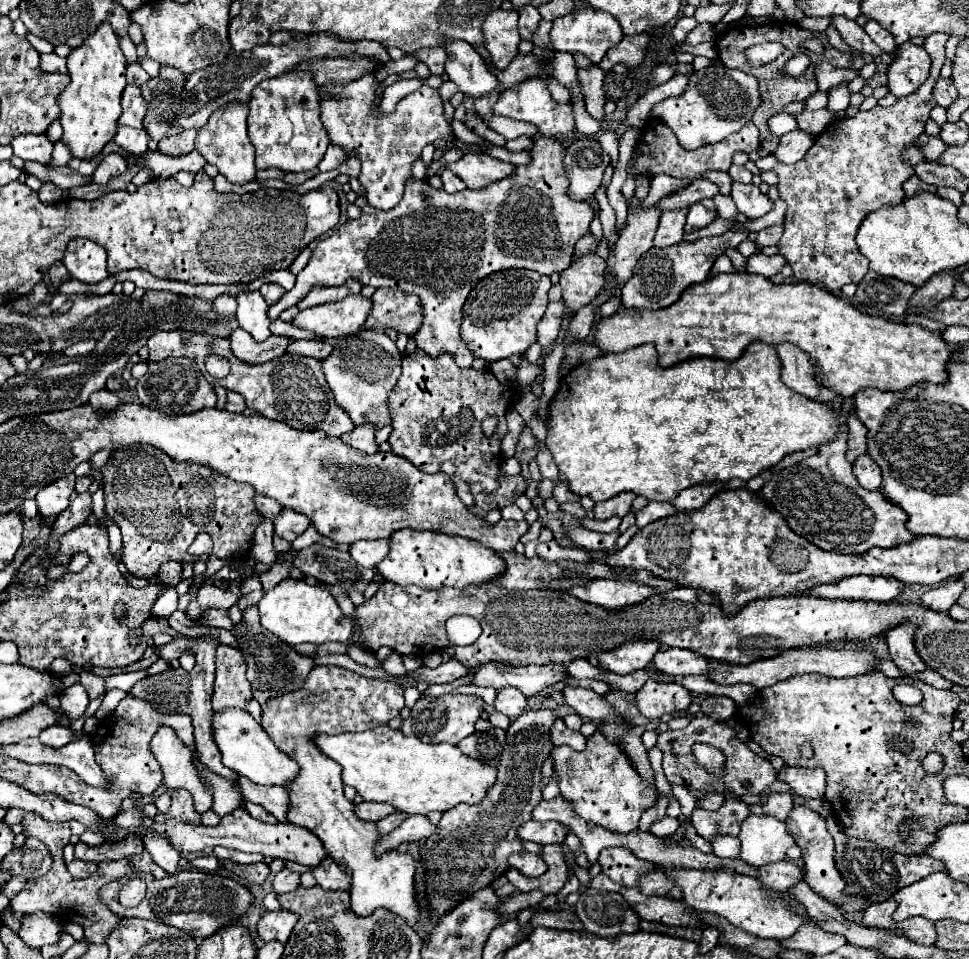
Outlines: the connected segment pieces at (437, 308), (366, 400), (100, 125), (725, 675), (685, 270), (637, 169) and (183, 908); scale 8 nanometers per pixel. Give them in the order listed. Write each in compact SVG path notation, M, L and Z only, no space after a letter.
M540 136L530 150L532 160L528 166L516 166L516 172L496 184L490 184L484 190L464 190L458 194L448 194L444 190L432 188L426 180L408 178L404 186L404 196L396 208L384 212L372 206L362 210L358 220L348 220L338 226L336 234L320 240L312 252L308 266L296 276L296 284L288 290L274 306L270 306L268 316L276 320L280 312L290 306L296 306L314 286L340 286L348 278L354 278L362 284L370 284L374 288L390 286L400 288L402 292L412 292L422 300L424 322L416 332L416 344L420 350L430 356L438 356L440 352L452 352L456 356L456 364L472 366L472 352L468 352L466 344L460 338L462 324L462 306L472 290L476 280L504 268L528 268L540 274L562 272L572 262L574 244L588 234L594 212L588 202L576 202L568 196L568 176L562 168L564 148L558 140Z
M360 330L358 336L340 338L336 350L322 360L322 368L336 396L336 404L350 414L356 426L364 422L374 422L378 428L392 424L388 392L400 378L400 352L386 332Z
M102 24L84 44L68 56L70 84L60 94L60 124L64 128L62 142L70 154L80 160L92 160L116 134L120 118L120 96L126 86L126 60L120 50L118 36Z
M828 646L820 648L796 648L792 652L782 652L780 656L768 658L768 660L758 660L756 664L748 666L732 666L724 662L710 662L708 664L708 680L714 684L754 684L758 690L772 686L780 680L788 680L790 676L798 674L824 674L832 678L848 678L848 676L858 676L864 672L872 672L874 664L878 664L876 656L870 650L834 650Z
M730 230L724 236L716 236L716 238L700 238L694 242L680 242L668 248L650 248L648 252L644 252L644 256L638 260L632 278L624 284L620 298L622 304L626 308L646 308L646 310L660 310L660 308L668 308L672 306L680 294L698 282L708 280L710 276L710 268L716 260L716 256L720 256L728 246L734 248L738 246L742 240L746 240L748 230Z
M650 122L644 130L642 130L642 138L638 144L638 156L636 156L636 166L634 166L634 176L656 176L656 174L670 174L674 178L684 178L684 180L696 180L702 178L702 174L706 170L728 170L732 164L732 154L736 150L744 150L744 152L752 152L758 150L760 144L760 134L758 128L748 122L744 124L742 130L738 130L736 134L730 134L728 138L720 140L718 144L708 144L697 150L684 150L674 132L668 130L664 124L660 122Z
M180 870L162 880L146 874L146 884L148 884L146 898L136 908L120 906L120 902L118 902L120 880L112 880L108 884L104 884L100 888L98 896L100 896L102 904L106 904L120 918L138 916L144 920L158 920L162 924L182 928L196 940L204 940L204 936L212 936L218 928L244 918L252 904L250 890L244 888L242 884L238 884L236 880L222 878L218 874L198 872L198 870Z

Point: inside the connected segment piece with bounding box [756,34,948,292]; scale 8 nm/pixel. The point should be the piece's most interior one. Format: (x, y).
(855, 167)

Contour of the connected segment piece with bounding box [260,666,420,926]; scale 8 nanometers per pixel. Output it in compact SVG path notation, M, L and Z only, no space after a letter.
M316 666L300 690L282 694L262 704L260 724L272 736L276 746L300 766L298 776L286 786L290 794L286 820L310 828L310 832L322 840L328 854L352 872L352 912L358 916L368 916L376 908L388 908L414 926L420 916L414 900L414 860L408 854L398 852L386 852L382 858L374 858L374 846L380 836L376 824L368 824L356 816L354 802L344 796L342 767L324 756L312 742L318 734L360 732L388 724L400 714L402 706L404 690L400 684L364 678L338 666Z

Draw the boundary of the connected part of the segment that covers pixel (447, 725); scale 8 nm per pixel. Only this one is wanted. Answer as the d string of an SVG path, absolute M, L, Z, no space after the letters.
M444 694L444 696L420 696L418 702L412 706L410 716L402 722L402 732L406 736L416 736L426 744L438 744L438 742L448 742L448 744L458 744L462 738L470 736L474 732L474 724L480 718L484 710L484 700L478 696L454 696L454 694Z

